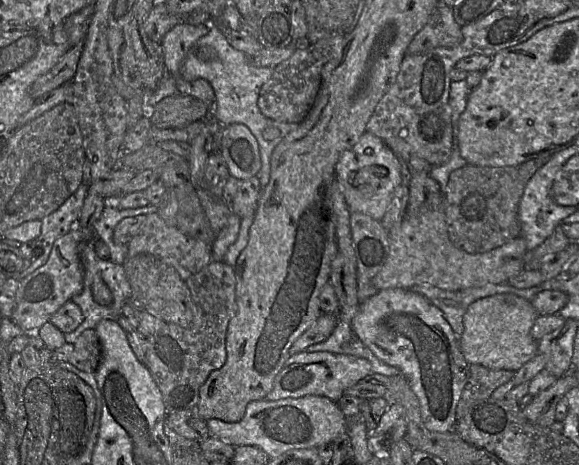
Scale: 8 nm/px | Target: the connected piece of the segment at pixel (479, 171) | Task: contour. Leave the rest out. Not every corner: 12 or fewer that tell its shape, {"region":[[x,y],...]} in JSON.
{"region":[[466,164],[444,192],[449,240],[480,254],[521,235],[530,178],[516,166]]}

